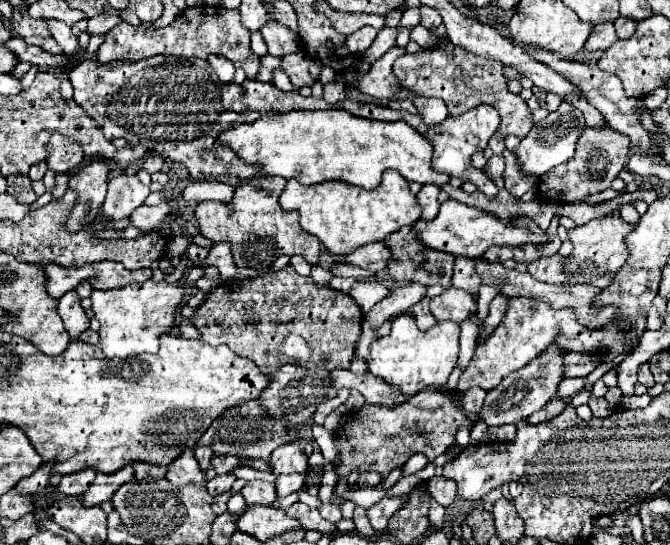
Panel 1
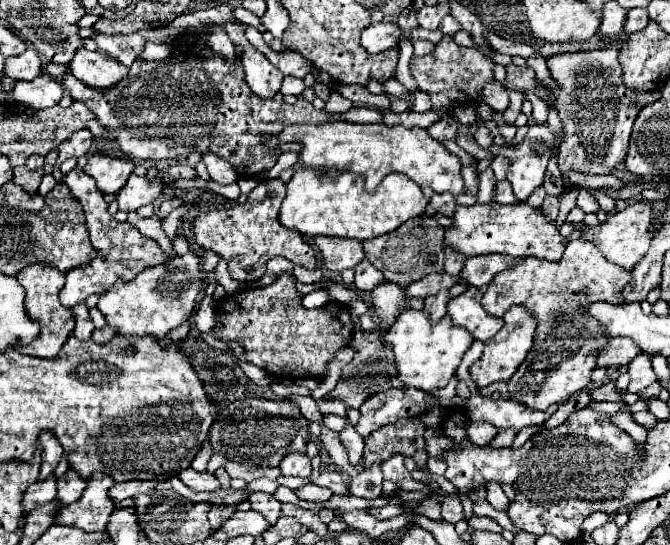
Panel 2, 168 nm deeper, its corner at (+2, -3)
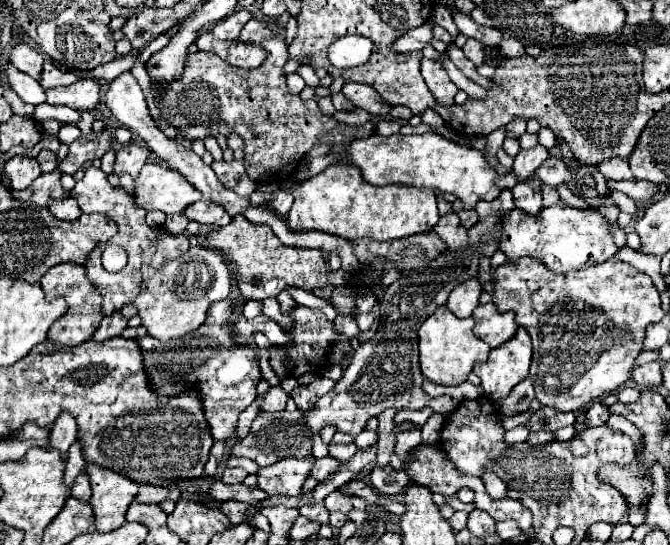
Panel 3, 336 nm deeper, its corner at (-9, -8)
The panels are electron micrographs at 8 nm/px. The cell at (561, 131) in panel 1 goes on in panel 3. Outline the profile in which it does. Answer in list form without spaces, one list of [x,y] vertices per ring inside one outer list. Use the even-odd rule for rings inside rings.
[[[533,174],[531,180],[527,182],[517,182],[517,186],[513,188],[513,200],[515,200],[515,208],[519,208],[521,212],[535,216],[541,210],[541,180]]]

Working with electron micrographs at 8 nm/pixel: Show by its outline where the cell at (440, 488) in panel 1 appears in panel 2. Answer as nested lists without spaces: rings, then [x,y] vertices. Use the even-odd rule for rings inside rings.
[[[446,495],[446,499],[442,501],[442,519],[456,525],[458,521],[464,519],[462,515],[462,503],[456,495]]]

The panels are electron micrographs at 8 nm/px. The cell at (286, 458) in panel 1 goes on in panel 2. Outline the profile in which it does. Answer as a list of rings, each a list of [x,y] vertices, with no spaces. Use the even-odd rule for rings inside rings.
[[[290,453],[280,461],[282,475],[292,477],[308,477],[310,475],[310,459],[304,453]]]

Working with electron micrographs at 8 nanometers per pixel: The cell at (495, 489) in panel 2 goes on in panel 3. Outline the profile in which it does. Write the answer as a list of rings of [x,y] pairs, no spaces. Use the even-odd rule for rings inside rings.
[[[485,470],[483,476],[481,476],[481,480],[483,480],[487,492],[489,492],[493,498],[503,498],[503,494],[507,492],[505,482],[503,482],[499,476],[495,476],[491,470]]]

